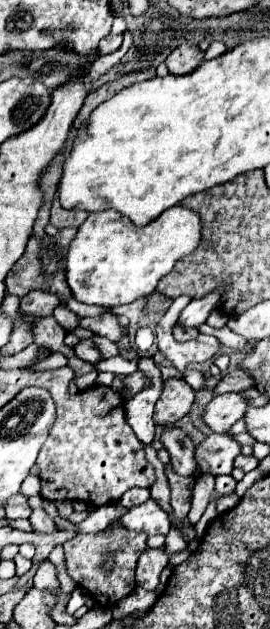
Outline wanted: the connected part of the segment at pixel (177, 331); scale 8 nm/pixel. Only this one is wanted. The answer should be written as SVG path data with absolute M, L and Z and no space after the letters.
M175 326L175 328L173 328L173 338L175 338L177 342L195 340L197 336L199 336L199 330L197 330L197 328L191 328L191 330L183 330L183 328L179 328L179 326Z

